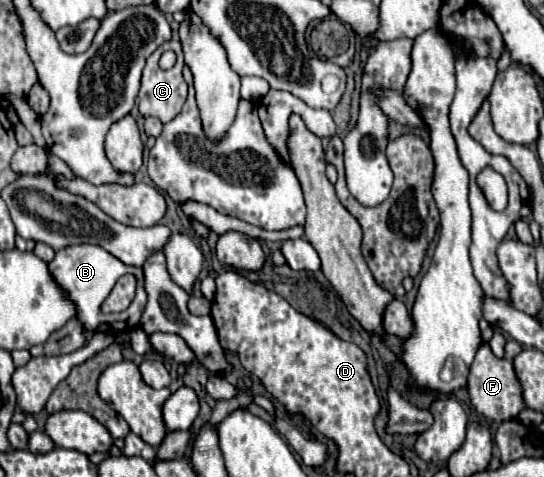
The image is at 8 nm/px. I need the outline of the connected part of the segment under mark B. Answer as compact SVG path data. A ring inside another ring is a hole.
M81 243L81 245L73 245L73 247L63 247L61 251L57 251L55 259L49 263L49 271L55 277L55 281L67 291L69 299L77 305L77 317L85 325L87 331L121 333L121 331L113 331L115 323L123 323L129 329L139 325L143 309L145 309L145 299L147 299L141 267L129 267L129 265L121 263L117 257L109 255L109 251L105 251L103 247L97 247L93 243ZM125 273L133 273L137 277L137 293L135 293L133 303L121 313L107 313L107 315L101 313L101 309L99 309L101 303L107 299L107 295L111 293L117 279Z

